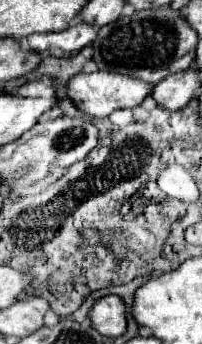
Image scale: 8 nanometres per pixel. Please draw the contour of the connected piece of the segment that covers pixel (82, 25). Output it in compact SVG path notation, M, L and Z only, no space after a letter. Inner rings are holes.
M79 21L75 25L71 25L65 31L57 31L57 33L39 33L39 35L31 35L27 37L31 49L43 53L51 53L57 57L69 57L73 51L81 51L83 47L87 47L89 43L93 43L97 37L97 29L85 21Z

